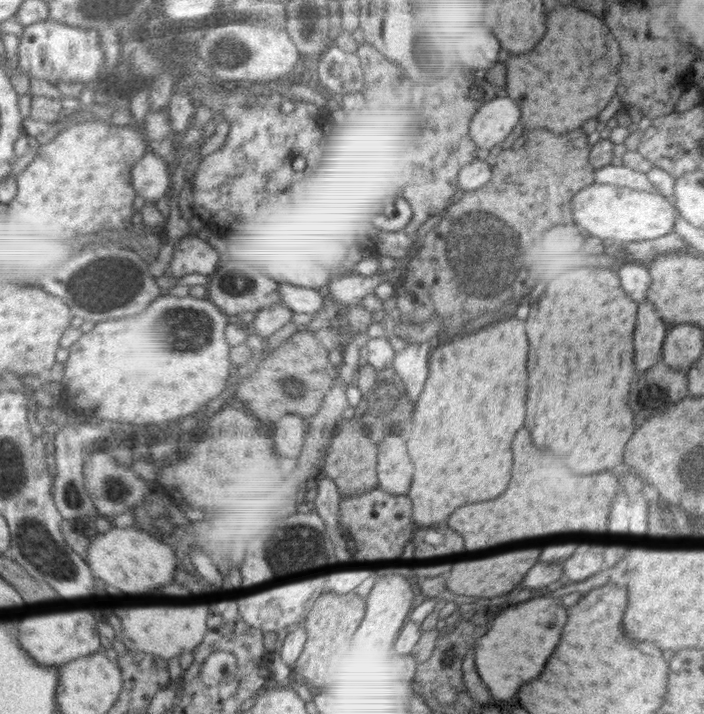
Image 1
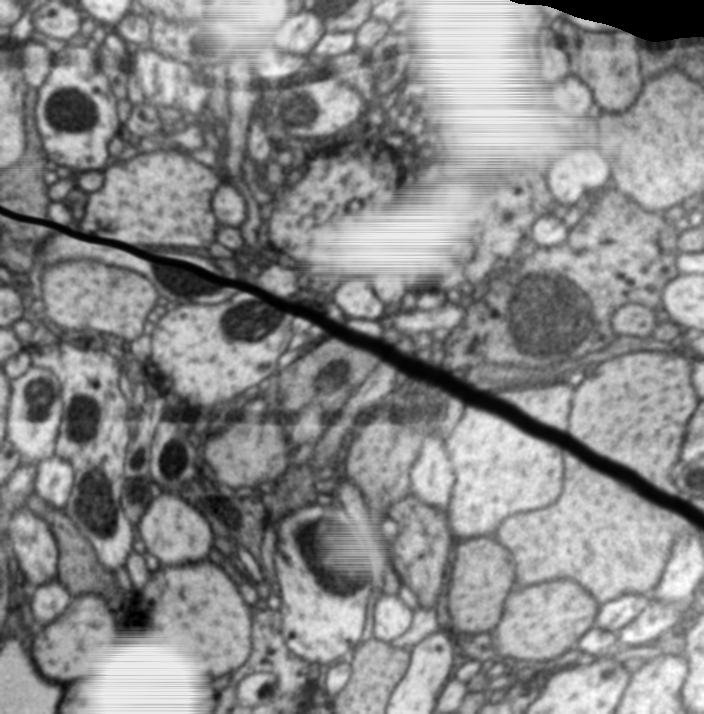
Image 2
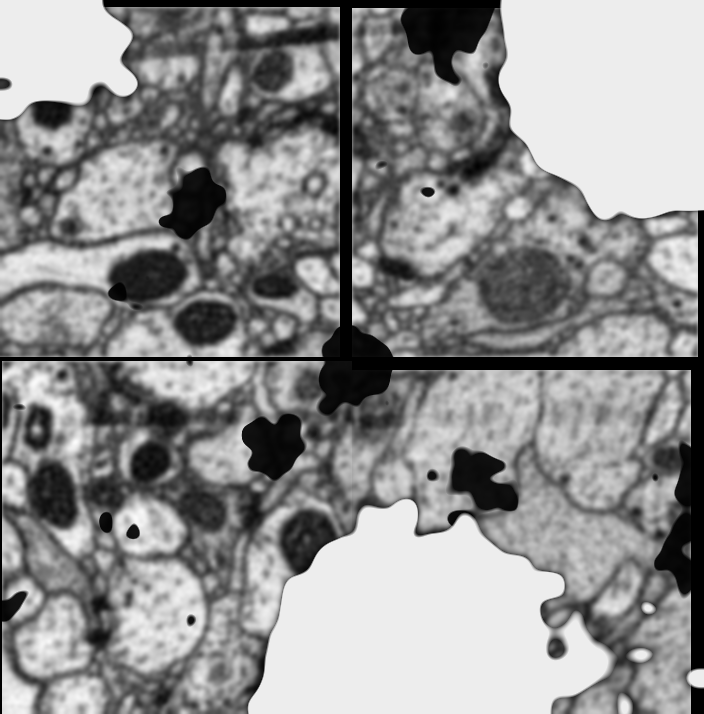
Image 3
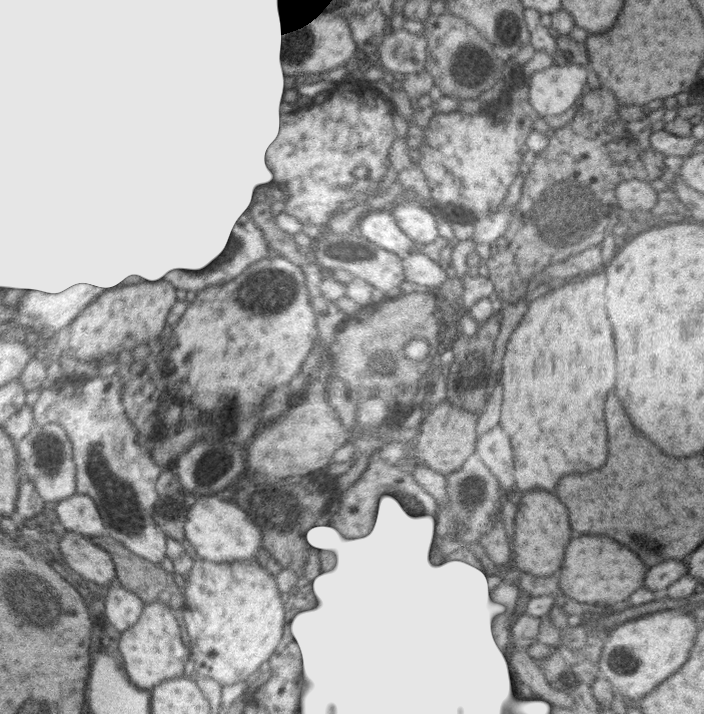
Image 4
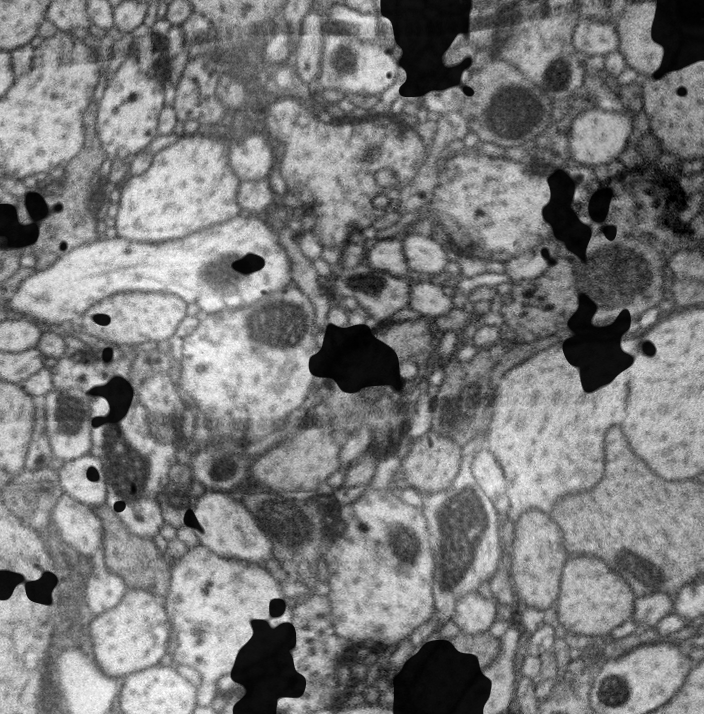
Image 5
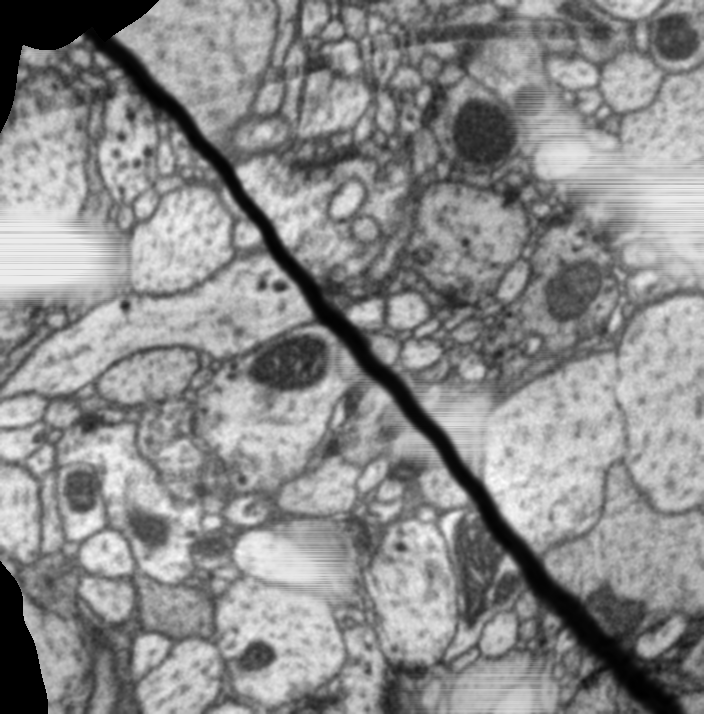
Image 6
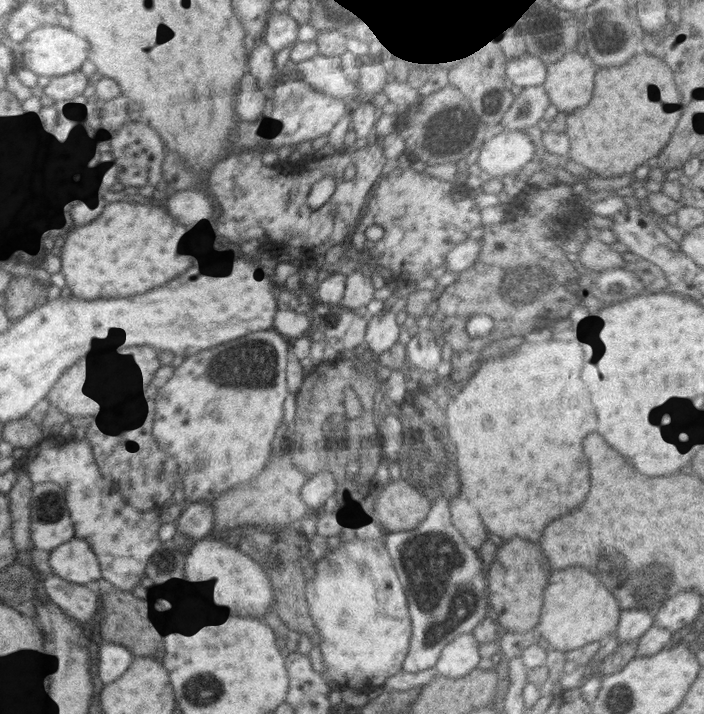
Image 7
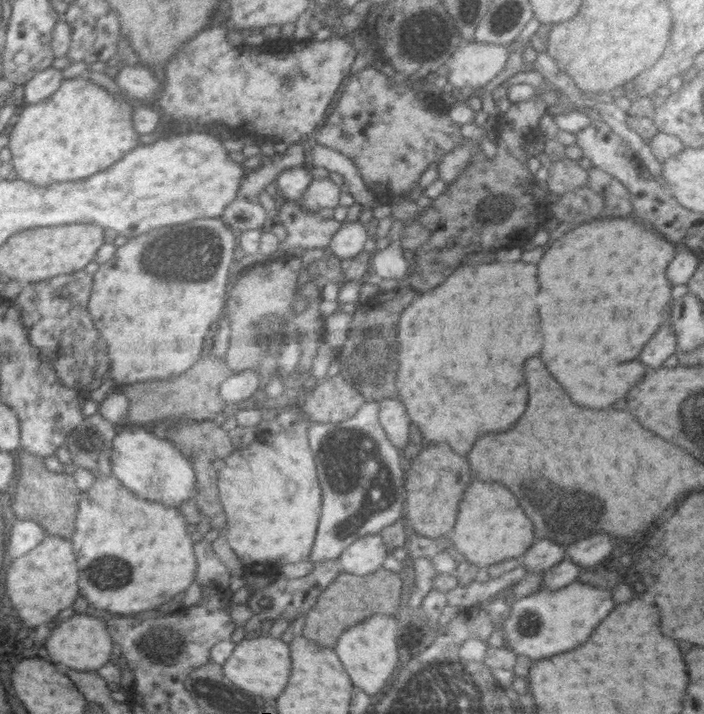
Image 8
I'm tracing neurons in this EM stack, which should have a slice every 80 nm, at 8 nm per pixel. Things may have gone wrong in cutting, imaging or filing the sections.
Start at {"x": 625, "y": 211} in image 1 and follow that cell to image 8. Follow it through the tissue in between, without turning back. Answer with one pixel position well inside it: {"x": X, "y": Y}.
{"x": 700, "y": 180}

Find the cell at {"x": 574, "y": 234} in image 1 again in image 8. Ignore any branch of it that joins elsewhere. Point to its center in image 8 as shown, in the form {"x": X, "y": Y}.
{"x": 565, "y": 176}

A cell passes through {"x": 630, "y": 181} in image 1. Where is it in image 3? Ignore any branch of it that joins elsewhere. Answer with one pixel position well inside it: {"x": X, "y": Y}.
{"x": 657, "y": 225}

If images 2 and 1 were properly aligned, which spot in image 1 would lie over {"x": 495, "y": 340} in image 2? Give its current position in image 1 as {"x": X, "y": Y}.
{"x": 442, "y": 287}

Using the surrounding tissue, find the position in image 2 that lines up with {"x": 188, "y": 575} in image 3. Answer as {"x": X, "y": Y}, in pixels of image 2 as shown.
{"x": 224, "y": 587}

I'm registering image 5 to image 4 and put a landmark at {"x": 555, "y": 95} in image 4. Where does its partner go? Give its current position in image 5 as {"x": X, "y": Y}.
{"x": 605, "y": 140}

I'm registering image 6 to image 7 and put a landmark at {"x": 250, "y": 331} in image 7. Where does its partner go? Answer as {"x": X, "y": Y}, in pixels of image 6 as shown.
{"x": 291, "y": 329}

